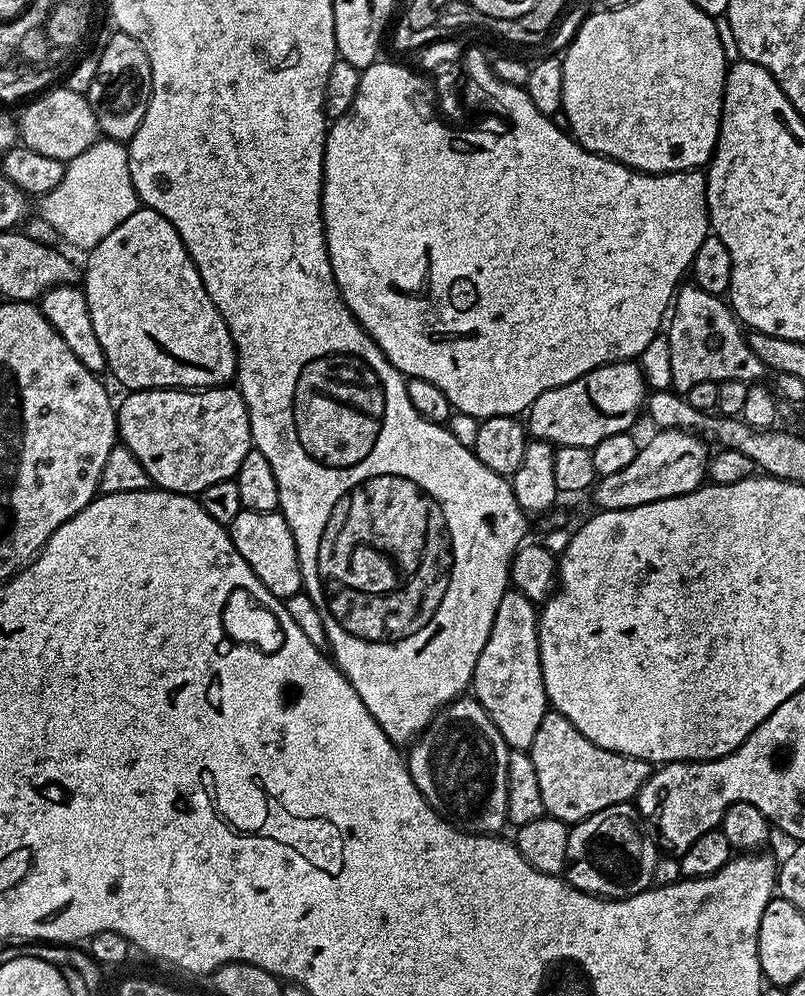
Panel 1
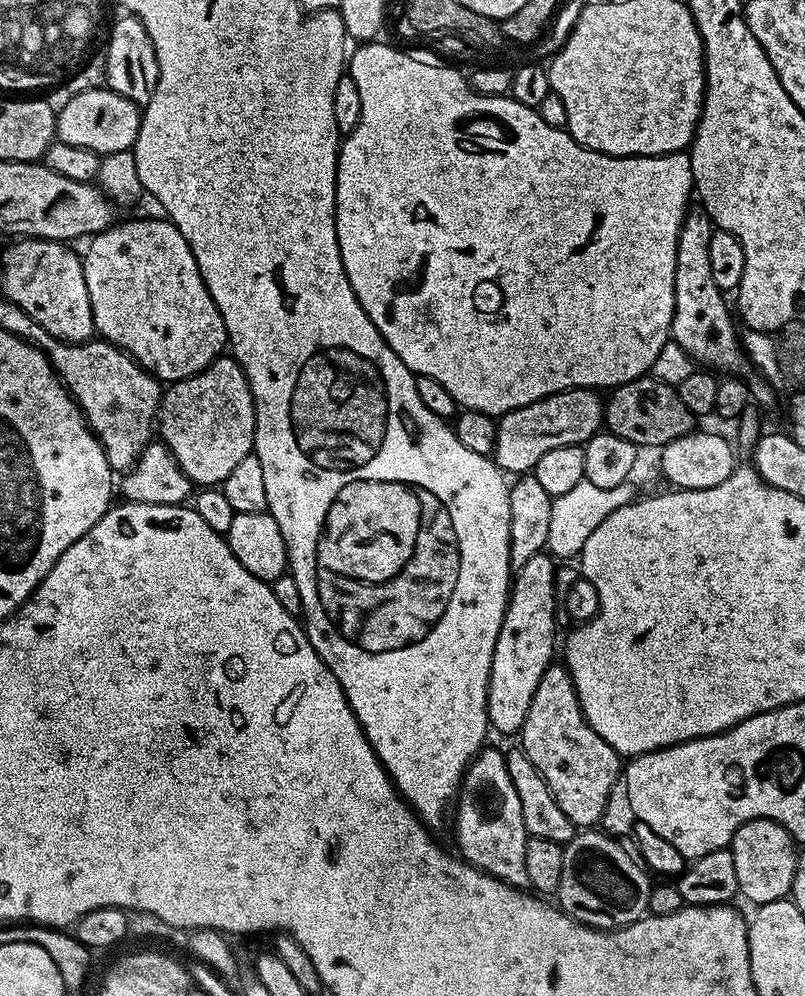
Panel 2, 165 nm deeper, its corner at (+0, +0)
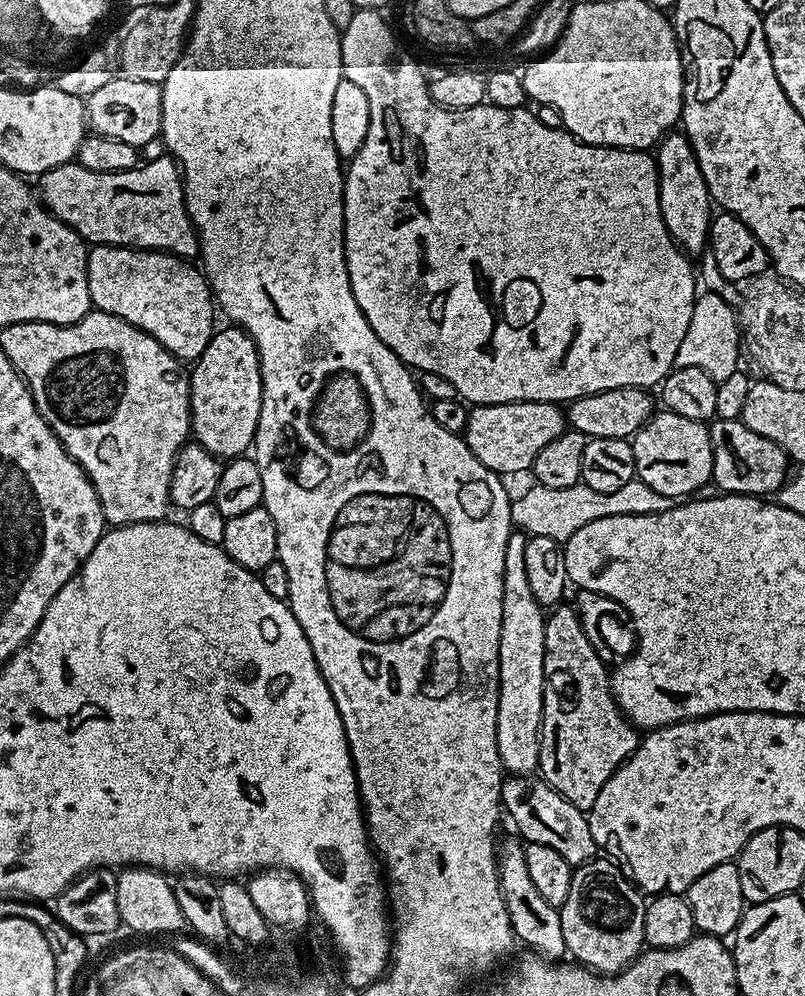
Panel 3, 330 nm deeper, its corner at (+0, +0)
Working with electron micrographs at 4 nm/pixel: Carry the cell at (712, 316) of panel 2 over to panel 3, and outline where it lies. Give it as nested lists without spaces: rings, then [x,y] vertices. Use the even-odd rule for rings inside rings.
[[[673,130],[656,145],[654,159],[656,161],[656,172],[660,175],[658,202],[662,210],[662,222],[666,222],[666,230],[671,234],[675,244],[680,247],[681,252],[692,258],[699,257],[708,247],[708,231],[714,215],[714,205],[712,195],[708,193],[706,178],[702,178],[702,170],[698,166],[698,158],[683,131]]]

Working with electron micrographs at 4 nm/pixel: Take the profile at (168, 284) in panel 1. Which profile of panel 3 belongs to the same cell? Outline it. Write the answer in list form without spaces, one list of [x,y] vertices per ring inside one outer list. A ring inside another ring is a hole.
[[[97,244],[88,253],[88,285],[90,286],[90,298],[92,299],[93,309],[97,312],[114,314],[126,322],[130,322],[135,328],[142,329],[146,334],[150,334],[163,346],[170,354],[174,354],[181,362],[194,362],[206,350],[206,346],[212,340],[212,333],[217,331],[216,316],[218,308],[214,303],[212,288],[208,285],[208,277],[195,263],[189,262],[183,256],[174,256],[171,252],[153,252],[151,250],[141,250],[139,248],[117,248],[111,244]]]

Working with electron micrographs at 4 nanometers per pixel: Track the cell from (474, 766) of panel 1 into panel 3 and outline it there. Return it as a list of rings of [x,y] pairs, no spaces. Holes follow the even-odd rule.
[[[501,839],[498,844],[498,871],[500,874],[500,893],[510,918],[512,935],[528,947],[529,953],[544,957],[549,962],[560,962],[565,959],[568,947],[566,938],[562,938],[562,918],[560,909],[550,906],[534,887],[526,867],[524,844],[519,839]]]

